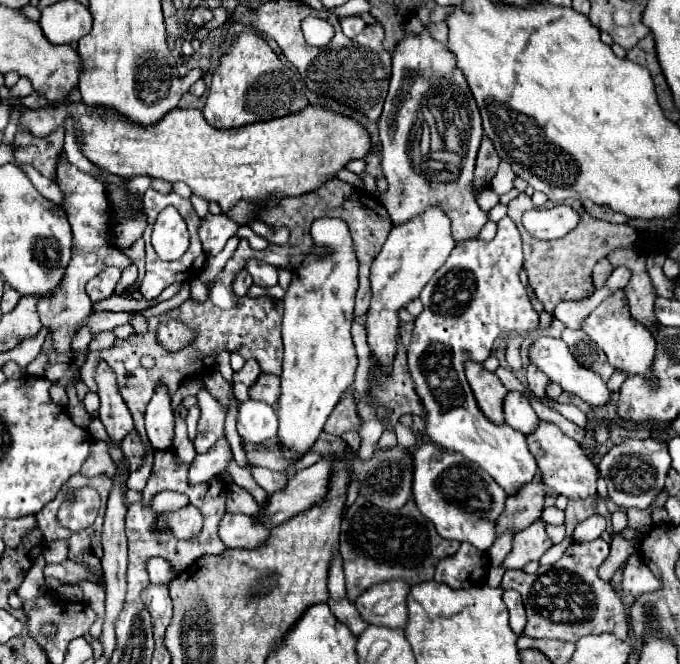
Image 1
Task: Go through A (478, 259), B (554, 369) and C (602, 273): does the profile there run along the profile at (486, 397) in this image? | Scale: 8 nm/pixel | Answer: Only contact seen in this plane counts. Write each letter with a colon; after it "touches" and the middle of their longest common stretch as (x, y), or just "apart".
A: touches (474, 394)
B: apart
C: apart

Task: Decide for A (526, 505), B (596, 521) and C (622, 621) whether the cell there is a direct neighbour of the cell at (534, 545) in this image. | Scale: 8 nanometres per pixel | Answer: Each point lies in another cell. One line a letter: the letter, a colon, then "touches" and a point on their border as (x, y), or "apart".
A: touches (527, 525)
B: apart
C: touches (514, 569)

